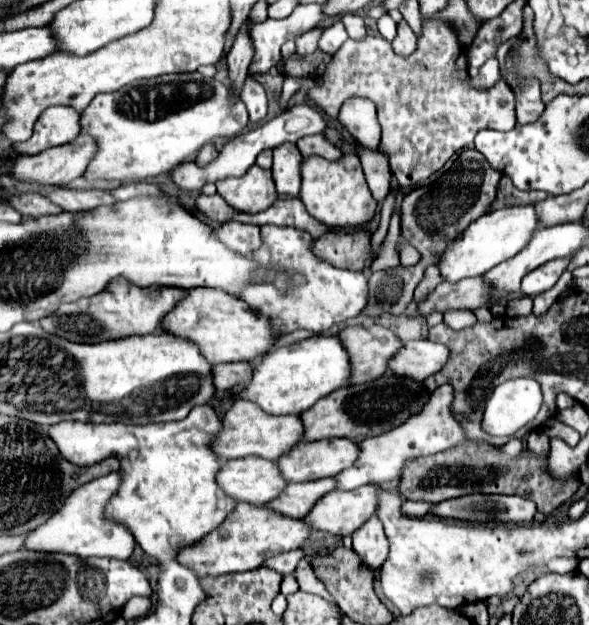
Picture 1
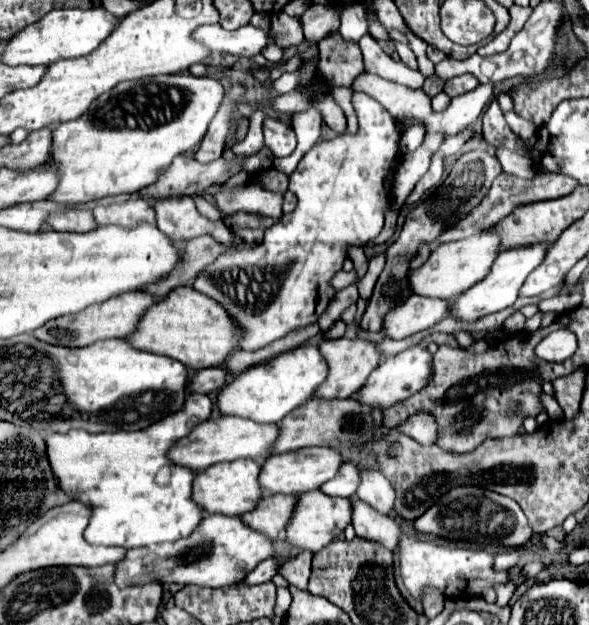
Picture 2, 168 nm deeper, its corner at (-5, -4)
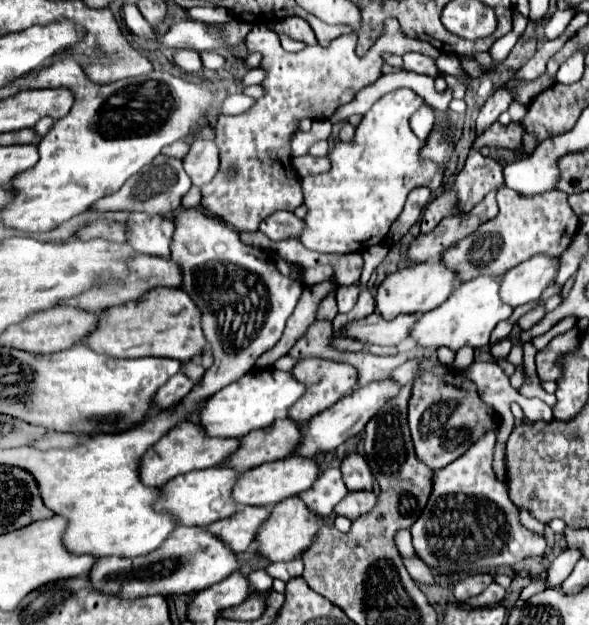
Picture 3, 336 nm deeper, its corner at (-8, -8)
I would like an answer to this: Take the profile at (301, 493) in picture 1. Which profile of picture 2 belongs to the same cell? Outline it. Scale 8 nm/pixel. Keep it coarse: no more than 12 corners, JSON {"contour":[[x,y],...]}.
{"contour":[[262,496],[242,520],[274,540],[292,516],[294,496]]}

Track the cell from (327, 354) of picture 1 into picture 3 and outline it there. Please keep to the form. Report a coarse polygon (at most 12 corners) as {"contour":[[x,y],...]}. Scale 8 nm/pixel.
{"contour":[[273,366],[253,368],[201,408],[209,436],[267,428],[305,394]]}

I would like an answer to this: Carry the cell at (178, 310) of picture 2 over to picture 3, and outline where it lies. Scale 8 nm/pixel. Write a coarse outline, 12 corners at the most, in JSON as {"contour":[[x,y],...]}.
{"contour":[[181,288],[101,312],[85,340],[113,358],[189,362],[207,348]]}

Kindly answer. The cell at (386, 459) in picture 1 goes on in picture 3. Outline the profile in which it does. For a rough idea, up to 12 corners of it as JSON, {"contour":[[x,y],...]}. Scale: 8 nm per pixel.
{"contour":[[327,468],[301,498],[329,516],[347,496],[339,468]]}

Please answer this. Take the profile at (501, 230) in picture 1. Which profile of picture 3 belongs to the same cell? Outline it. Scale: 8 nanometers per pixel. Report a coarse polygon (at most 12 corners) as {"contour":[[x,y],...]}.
{"contour":[[427,260],[387,276],[375,292],[385,320],[425,314],[459,284]]}

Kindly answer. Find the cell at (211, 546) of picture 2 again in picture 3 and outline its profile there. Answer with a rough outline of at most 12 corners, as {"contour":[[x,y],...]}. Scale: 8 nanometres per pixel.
{"contour":[[205,526],[157,550],[99,558],[93,588],[125,598],[197,594],[241,570]]}

